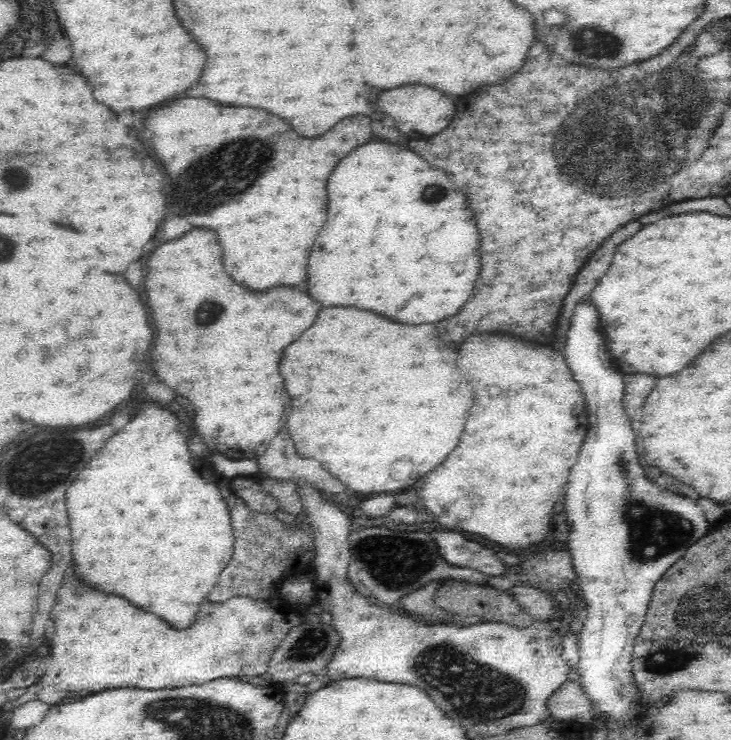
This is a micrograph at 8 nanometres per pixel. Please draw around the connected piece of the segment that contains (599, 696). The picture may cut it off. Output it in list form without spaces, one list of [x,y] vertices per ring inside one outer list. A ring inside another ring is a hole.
[[[587,299],[582,300],[574,312],[572,312],[572,320],[568,322],[568,336],[566,340],[566,346],[564,346],[564,358],[566,358],[566,364],[570,364],[570,371],[574,375],[574,379],[580,383],[582,392],[585,396],[585,405],[587,410],[587,419],[589,423],[589,429],[583,440],[584,446],[580,450],[580,456],[576,460],[576,464],[572,466],[570,470],[570,478],[568,478],[568,484],[566,484],[566,492],[564,492],[564,512],[566,512],[566,524],[568,524],[568,537],[567,543],[568,552],[572,559],[572,566],[575,572],[575,576],[578,577],[580,582],[581,592],[583,592],[583,598],[586,600],[586,606],[581,612],[583,617],[583,630],[578,636],[578,650],[579,650],[579,665],[577,673],[579,674],[579,684],[582,685],[582,689],[590,701],[592,701],[592,709],[595,713],[598,712],[605,721],[614,720],[618,723],[623,723],[624,720],[631,720],[635,722],[639,716],[639,712],[642,706],[639,704],[639,694],[633,685],[633,674],[631,673],[631,660],[633,650],[636,644],[637,634],[641,630],[642,623],[645,621],[645,614],[650,604],[651,594],[655,584],[662,578],[662,575],[674,564],[695,542],[698,542],[702,537],[707,535],[711,524],[704,511],[700,510],[700,506],[686,498],[686,496],[678,496],[678,494],[668,494],[666,490],[658,488],[656,484],[652,484],[648,478],[644,478],[644,474],[648,472],[644,463],[639,460],[636,445],[634,441],[634,432],[632,430],[628,415],[623,409],[623,374],[614,368],[615,363],[613,358],[608,354],[606,350],[606,342],[602,336],[601,329],[599,326],[599,314],[598,311],[589,303]]]

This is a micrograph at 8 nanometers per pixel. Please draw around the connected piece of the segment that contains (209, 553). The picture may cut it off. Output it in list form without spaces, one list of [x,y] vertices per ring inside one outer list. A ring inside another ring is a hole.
[[[144,406],[130,424],[98,450],[66,491],[74,578],[96,592],[122,596],[144,612],[156,614],[176,631],[190,628],[206,594],[230,562],[235,541],[229,507],[226,508],[218,484],[210,480],[208,472],[202,478],[198,466],[206,464],[190,458],[186,438],[178,432],[176,416]]]

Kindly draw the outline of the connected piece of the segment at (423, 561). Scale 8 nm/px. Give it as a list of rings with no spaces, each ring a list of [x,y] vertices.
[[[377,526],[353,531],[349,536],[351,552],[347,566],[347,577],[352,585],[362,584],[370,590],[371,600],[381,606],[400,603],[400,598],[416,592],[426,582],[436,578],[454,578],[454,568],[442,562],[433,538],[424,532],[392,532]]]

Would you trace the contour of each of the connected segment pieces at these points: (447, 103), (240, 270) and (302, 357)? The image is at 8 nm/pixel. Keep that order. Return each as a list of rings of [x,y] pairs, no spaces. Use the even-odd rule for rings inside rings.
[[[400,86],[400,88],[394,88],[394,90],[386,90],[378,96],[378,106],[384,114],[388,114],[396,122],[396,126],[404,134],[414,136],[414,138],[438,134],[454,118],[452,96],[446,96],[440,90],[434,90],[434,88],[428,88],[428,86]],[[440,120],[448,120],[448,122],[440,122]]]
[[[204,98],[176,100],[170,106],[152,112],[146,120],[146,130],[150,130],[152,148],[172,180],[172,194],[166,200],[168,214],[188,220],[194,228],[214,230],[222,248],[224,270],[236,278],[236,284],[252,292],[296,286],[306,280],[308,254],[318,230],[322,230],[326,222],[328,174],[338,160],[372,136],[370,120],[366,116],[350,116],[340,120],[326,134],[302,140],[296,138],[296,134],[290,134],[284,122],[278,122],[278,118],[264,110],[228,108]]]
[[[332,306],[332,308],[322,308],[318,312],[318,318],[314,320],[314,324],[302,332],[302,336],[292,342],[290,346],[286,346],[282,360],[280,360],[280,374],[284,378],[286,390],[292,398],[292,414],[288,418],[286,430],[290,432],[290,438],[296,442],[296,450],[298,454],[302,454],[304,458],[314,458],[320,460],[324,464],[324,468],[334,474],[336,478],[340,478],[348,488],[358,490],[362,494],[394,494],[398,492],[398,488],[406,488],[412,486],[420,476],[424,476],[426,472],[430,472],[434,466],[438,466],[438,462],[442,458],[446,458],[446,454],[458,444],[458,436],[464,430],[466,418],[468,418],[468,410],[474,404],[470,390],[464,382],[464,378],[460,376],[458,368],[456,368],[456,360],[454,360],[456,352],[452,348],[448,348],[438,336],[436,336],[436,326],[434,324],[420,324],[420,326],[402,326],[402,324],[394,324],[388,322],[382,316],[376,316],[368,310],[358,310],[354,306]],[[408,458],[412,462],[412,474],[408,478],[400,478],[396,480],[392,476],[392,466],[402,460]]]

